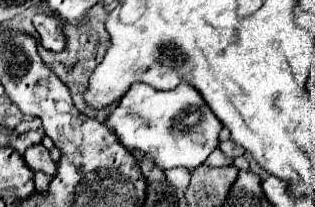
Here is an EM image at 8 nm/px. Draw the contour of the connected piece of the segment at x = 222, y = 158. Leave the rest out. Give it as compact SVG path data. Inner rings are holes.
M214 149L210 153L210 157L204 161L204 165L208 165L208 167L222 167L222 165L230 165L230 163L232 163L232 159L228 159L220 149Z

